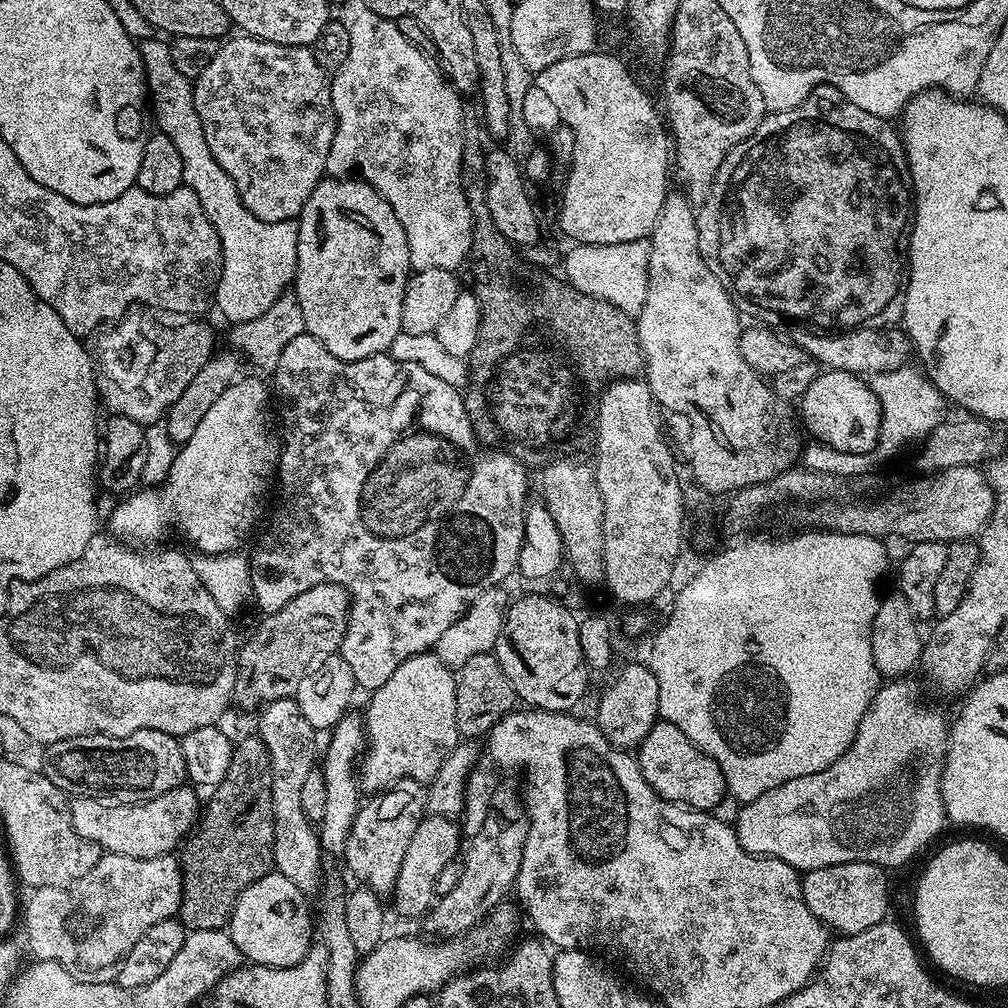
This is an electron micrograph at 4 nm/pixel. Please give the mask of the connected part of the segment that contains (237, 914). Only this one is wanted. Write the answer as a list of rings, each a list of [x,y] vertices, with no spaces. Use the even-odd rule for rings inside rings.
[[[275,870],[246,886],[236,900],[226,929],[241,957],[245,961],[271,968],[289,968],[302,962],[314,942],[314,912],[308,909],[308,900],[309,897],[298,890],[290,878]]]

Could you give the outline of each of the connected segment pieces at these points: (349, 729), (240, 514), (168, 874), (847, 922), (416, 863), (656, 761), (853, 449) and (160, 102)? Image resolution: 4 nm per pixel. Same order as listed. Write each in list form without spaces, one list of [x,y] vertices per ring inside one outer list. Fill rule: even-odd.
[[[349,714],[331,729],[332,741],[322,752],[322,769],[326,782],[326,812],[318,823],[320,846],[329,857],[343,857],[346,838],[354,826],[356,812],[361,806],[362,789],[358,783],[358,765],[361,763],[366,747],[364,721],[359,715]]]
[[[241,378],[222,390],[214,406],[210,406],[202,422],[198,422],[198,430],[190,434],[185,444],[179,445],[165,480],[159,486],[145,487],[145,492],[136,490],[125,495],[121,499],[124,501],[113,510],[108,524],[112,527],[110,532],[115,539],[136,546],[156,546],[163,536],[181,532],[190,543],[196,544],[197,553],[206,556],[221,556],[224,552],[235,552],[241,547],[240,543],[251,534],[256,524],[260,503],[268,492],[268,483],[271,480],[273,483],[277,475],[280,458],[277,433],[275,436],[268,425],[270,388],[265,381],[264,384],[260,380]]]
[[[109,852],[101,855],[99,862],[94,866],[94,870],[90,870],[90,874],[82,874],[82,878],[78,878],[73,884],[68,884],[64,888],[37,888],[31,895],[28,905],[25,908],[23,905],[22,908],[22,928],[24,924],[24,932],[28,935],[28,948],[33,952],[33,957],[36,960],[58,962],[58,966],[62,966],[62,970],[66,970],[66,974],[78,978],[78,982],[110,984],[115,981],[116,967],[119,965],[121,958],[128,953],[130,946],[134,946],[134,942],[138,942],[138,938],[142,938],[142,934],[146,934],[146,930],[150,930],[150,926],[154,926],[163,920],[171,920],[179,913],[180,899],[182,898],[180,862],[172,854],[159,856],[158,858],[130,858],[129,856]]]
[[[867,860],[846,862],[838,866],[822,866],[803,873],[800,885],[806,906],[824,923],[824,927],[840,936],[853,936],[870,926],[885,923],[888,912],[888,880],[885,869]]]
[[[431,814],[424,818],[418,830],[414,830],[414,838],[406,849],[406,858],[402,858],[402,870],[398,870],[394,901],[396,900],[396,908],[402,915],[420,918],[427,913],[436,896],[434,881],[437,880],[438,873],[442,871],[442,866],[446,866],[446,862],[457,859],[461,848],[461,825],[455,819]]]
[[[660,720],[650,730],[650,734],[646,734],[638,749],[638,759],[646,782],[650,782],[653,790],[670,802],[706,812],[716,810],[726,800],[728,787],[718,762],[694,746],[694,742],[690,742],[690,738],[686,738],[686,734],[682,734],[682,730],[670,722]]]
[[[824,370],[819,374],[821,376],[805,390],[804,397],[800,400],[800,408],[798,404],[798,416],[806,429],[807,435],[809,432],[813,441],[819,442],[825,448],[831,448],[834,452],[844,452],[848,456],[871,452],[880,440],[880,429],[882,427],[880,400],[874,394],[871,383],[855,372]]]
[[[140,40],[138,47],[144,63],[144,79],[150,93],[150,112],[156,115],[158,132],[170,138],[182,158],[183,187],[198,194],[206,218],[220,239],[222,246],[222,270],[214,293],[214,308],[221,312],[229,325],[250,322],[265,314],[281,295],[289,291],[296,278],[298,262],[298,230],[291,220],[275,224],[260,220],[242,202],[238,186],[218,166],[210,146],[206,146],[206,134],[202,134],[202,118],[194,110],[193,81],[184,77],[174,66],[171,50],[160,40]]]

